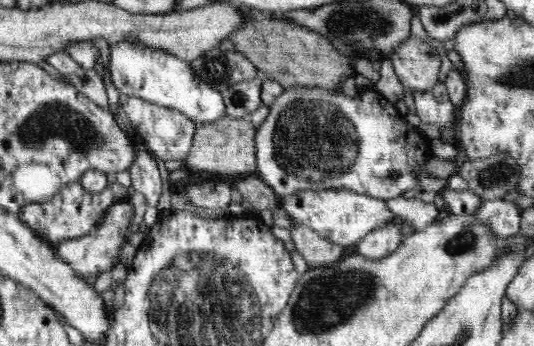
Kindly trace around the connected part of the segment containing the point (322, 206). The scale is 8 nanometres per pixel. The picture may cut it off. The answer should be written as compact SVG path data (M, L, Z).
M304 190L289 198L281 197L280 207L285 209L293 222L311 227L320 237L344 247L356 245L367 233L385 225L399 224L403 239L415 233L414 228L411 228L402 216L389 211L387 202L346 190Z

